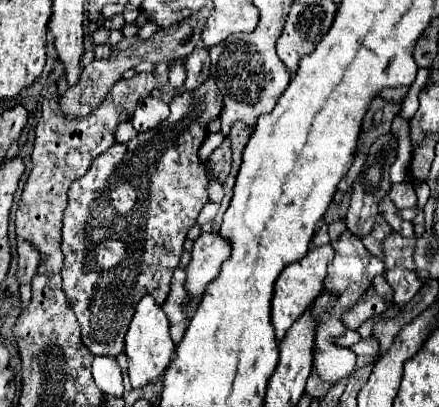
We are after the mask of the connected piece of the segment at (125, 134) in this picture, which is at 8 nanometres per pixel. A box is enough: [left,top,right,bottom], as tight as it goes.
[115,121,137,143]

